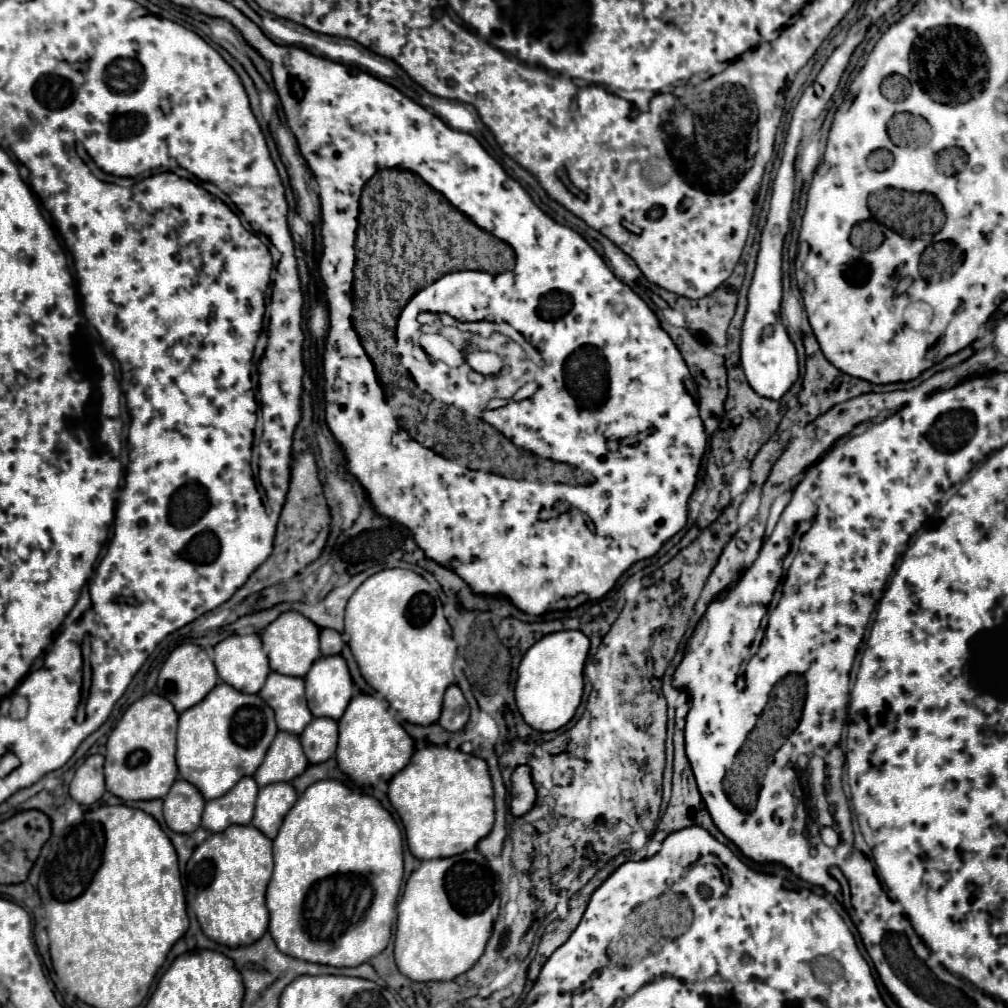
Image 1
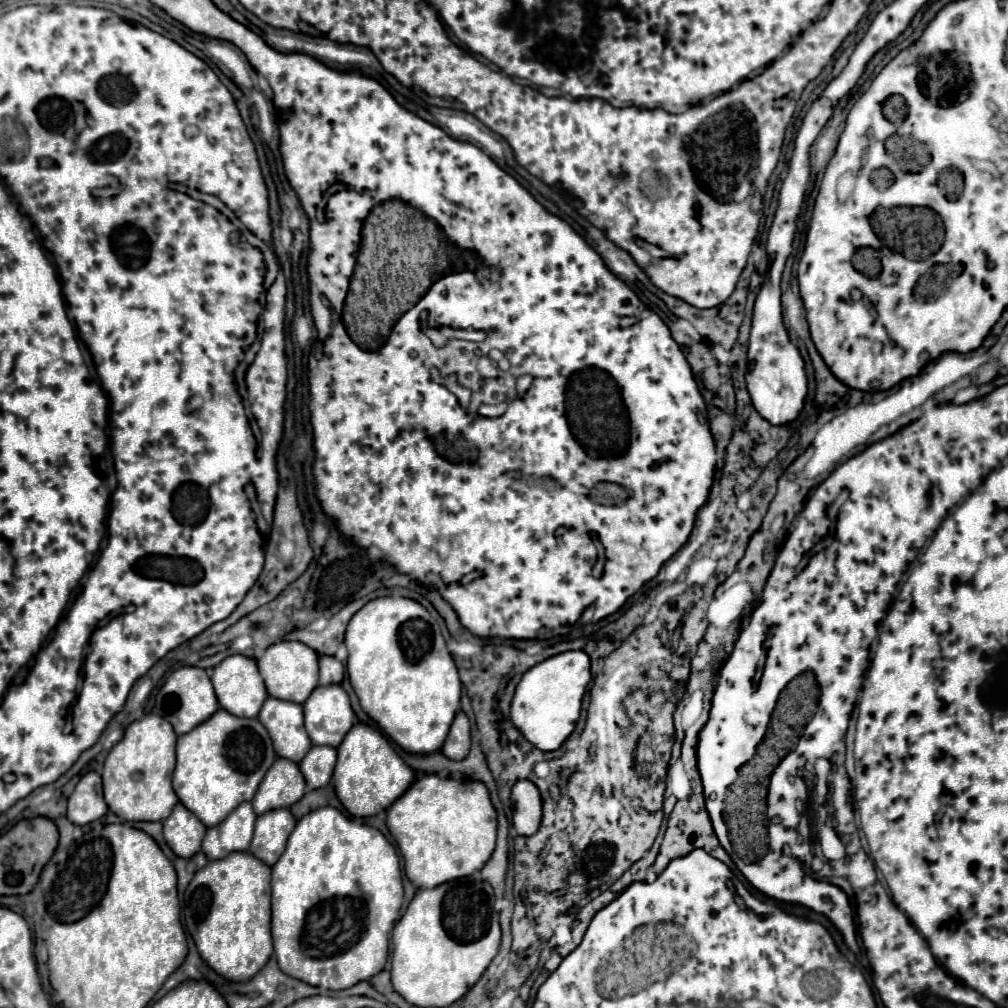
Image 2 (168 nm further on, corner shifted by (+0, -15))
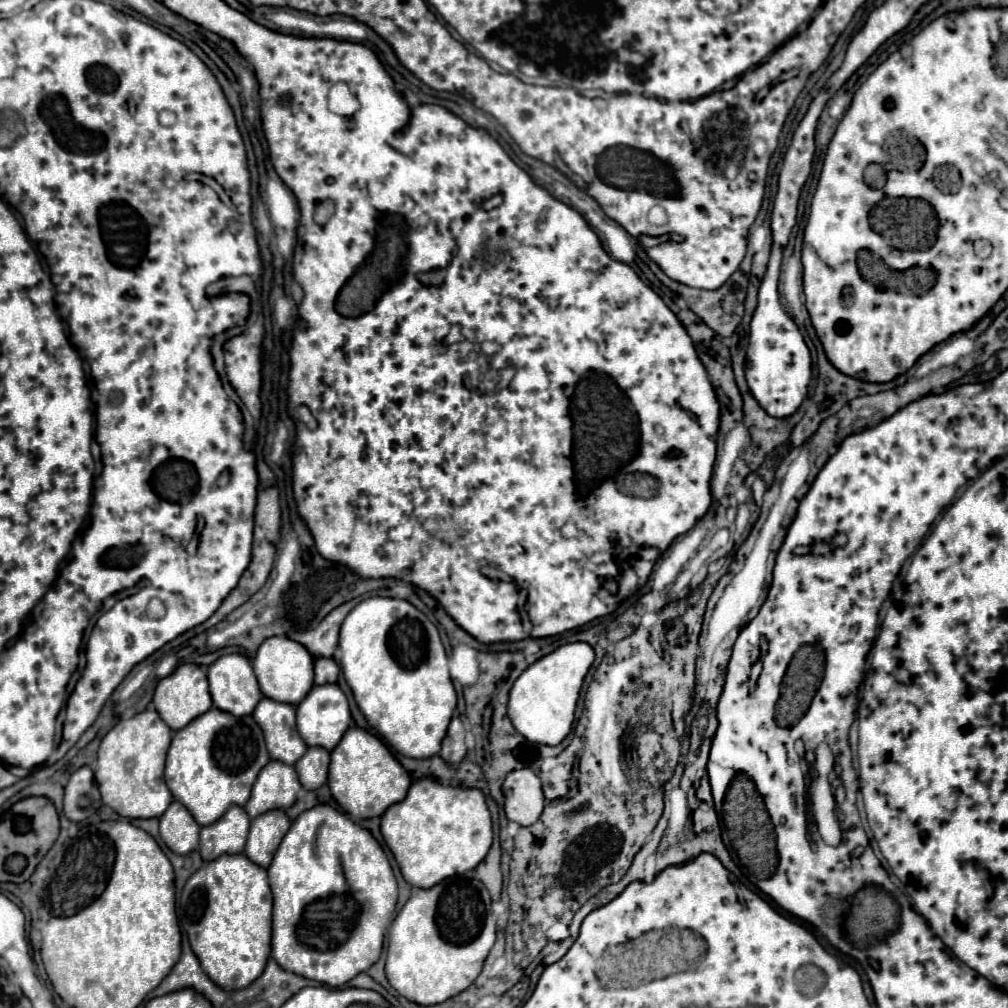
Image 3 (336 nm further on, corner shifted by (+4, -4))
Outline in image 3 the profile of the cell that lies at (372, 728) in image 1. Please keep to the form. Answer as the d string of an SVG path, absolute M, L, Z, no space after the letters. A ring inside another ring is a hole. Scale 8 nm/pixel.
M353 725L345 731L339 745L331 751L327 783L335 801L349 815L369 819L381 815L395 801L403 801L403 797L407 795L407 785L411 785L411 775L377 735Z

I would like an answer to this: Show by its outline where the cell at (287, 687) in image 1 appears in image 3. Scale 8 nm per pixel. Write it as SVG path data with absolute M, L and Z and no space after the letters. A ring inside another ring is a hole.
M263 697L257 703L253 717L263 729L267 751L271 759L287 761L289 765L293 765L299 757L303 757L307 745L295 727L295 707L293 705Z

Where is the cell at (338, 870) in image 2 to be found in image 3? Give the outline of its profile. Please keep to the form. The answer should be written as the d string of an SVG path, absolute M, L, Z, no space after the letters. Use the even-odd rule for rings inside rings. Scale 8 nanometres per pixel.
M315 805L313 809L303 811L289 827L287 835L283 837L271 865L267 867L269 873L269 885L271 885L271 893L273 893L273 945L271 945L271 955L273 959L287 971L303 975L307 979L325 983L329 987L341 987L347 981L351 981L355 975L367 971L381 955L383 949L383 939L385 939L385 931L393 921L395 915L395 905L397 905L397 881L389 863L389 857L385 855L383 847L379 845L379 841L371 835L369 829L353 823L345 813L333 809L331 805Z

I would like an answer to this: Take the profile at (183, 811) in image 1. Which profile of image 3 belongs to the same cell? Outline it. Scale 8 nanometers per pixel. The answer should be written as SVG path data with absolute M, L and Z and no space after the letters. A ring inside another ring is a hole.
M173 801L161 819L161 839L165 845L179 855L191 853L199 845L199 823L179 801Z

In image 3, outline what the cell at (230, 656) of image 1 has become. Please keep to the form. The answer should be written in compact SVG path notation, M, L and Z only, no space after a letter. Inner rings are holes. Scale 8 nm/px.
M231 653L209 665L209 693L217 709L227 709L235 717L251 715L255 701L263 697L251 661L245 655Z

